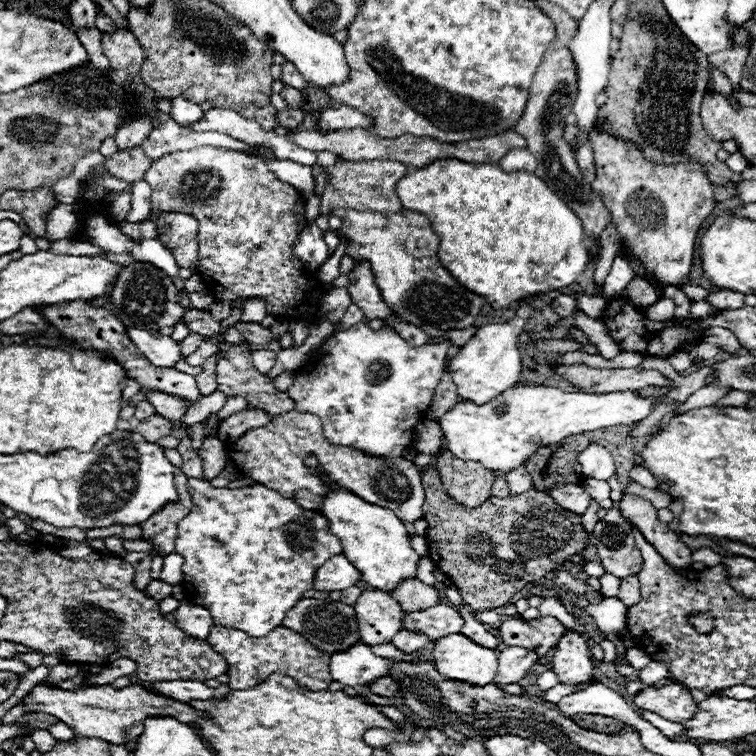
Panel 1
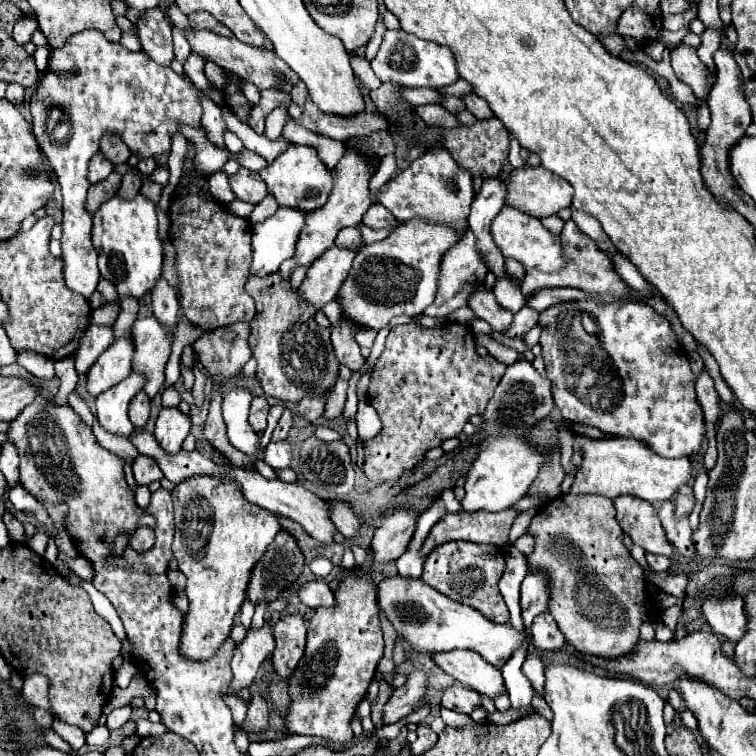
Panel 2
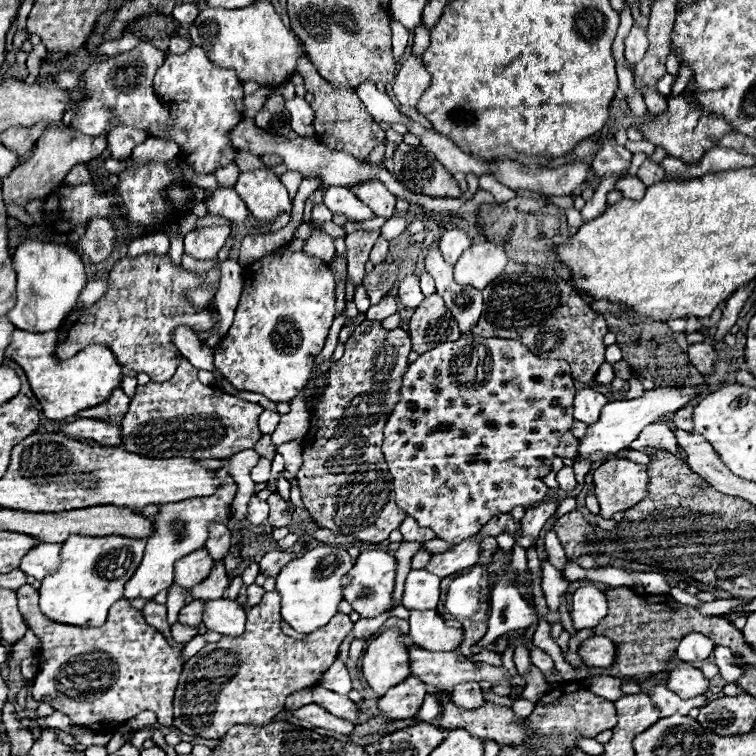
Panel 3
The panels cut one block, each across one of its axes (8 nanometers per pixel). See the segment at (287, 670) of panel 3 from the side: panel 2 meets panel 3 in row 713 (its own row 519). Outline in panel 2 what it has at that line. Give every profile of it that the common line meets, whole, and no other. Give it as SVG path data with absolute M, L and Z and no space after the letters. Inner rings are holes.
M192 476L176 484L172 498L176 522L172 552L188 578L186 596L190 600L182 628L182 654L190 660L208 660L230 636L234 618L246 600L252 570L282 526L278 514L250 504L230 476Z

